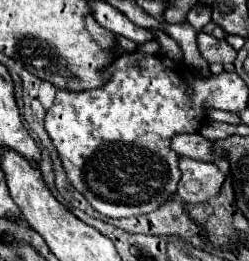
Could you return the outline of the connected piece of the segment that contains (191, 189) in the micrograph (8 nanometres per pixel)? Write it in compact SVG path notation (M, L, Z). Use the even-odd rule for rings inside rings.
M191 157L179 159L179 169L183 173L177 185L177 197L183 205L203 205L215 197L225 181L223 173L215 163L203 163Z

